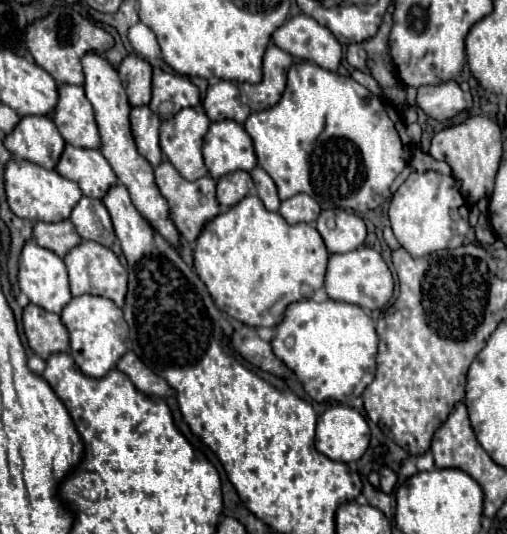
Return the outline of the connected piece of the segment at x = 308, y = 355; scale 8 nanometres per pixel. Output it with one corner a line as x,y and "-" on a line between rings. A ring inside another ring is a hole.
322,288
318,298
292,303
276,331
272,341
274,355
298,375
306,393
318,403
348,405
352,393
354,399
360,397
374,379
378,335
374,321
358,305
334,301
326,297

